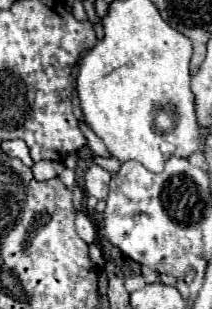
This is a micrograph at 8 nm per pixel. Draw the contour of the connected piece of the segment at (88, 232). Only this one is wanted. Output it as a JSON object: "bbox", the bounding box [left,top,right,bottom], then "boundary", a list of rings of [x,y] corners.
{"bbox":[75,213,97,245],"boundary":[[[77,213],[75,225],[77,225],[77,233],[79,233],[79,237],[81,237],[85,243],[89,243],[89,245],[95,243],[95,237],[97,237],[95,227],[91,225],[91,221],[89,221],[83,213]]]}

